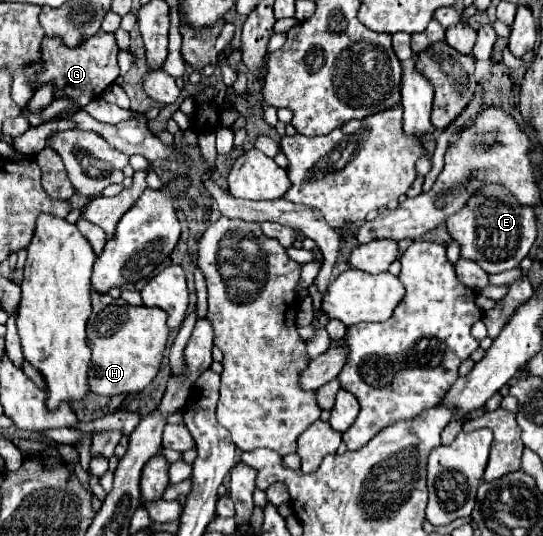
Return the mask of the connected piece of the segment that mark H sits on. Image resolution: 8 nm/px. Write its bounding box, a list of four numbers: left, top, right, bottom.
[87,294,169,396]

